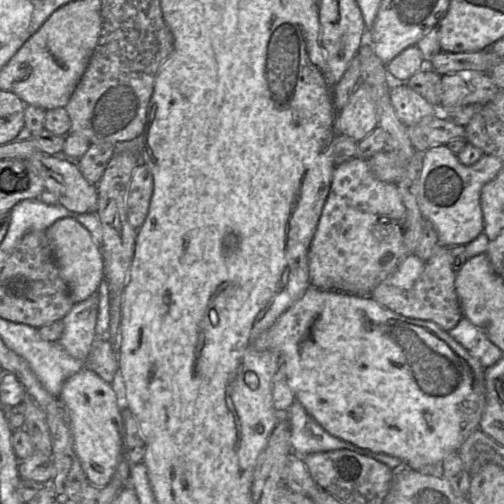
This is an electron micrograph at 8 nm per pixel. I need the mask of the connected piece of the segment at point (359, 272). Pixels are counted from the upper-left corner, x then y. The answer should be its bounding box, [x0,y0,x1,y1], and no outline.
[308,157,409,296]

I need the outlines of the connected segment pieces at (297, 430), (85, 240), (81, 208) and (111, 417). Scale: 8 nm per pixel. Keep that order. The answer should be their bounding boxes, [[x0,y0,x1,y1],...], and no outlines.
[[281,402,404,472],[45,218,104,303],[25,153,97,213],[58,367,124,487]]

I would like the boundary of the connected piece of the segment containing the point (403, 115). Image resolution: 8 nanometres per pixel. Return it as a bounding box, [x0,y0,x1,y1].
[390,83,437,127]

